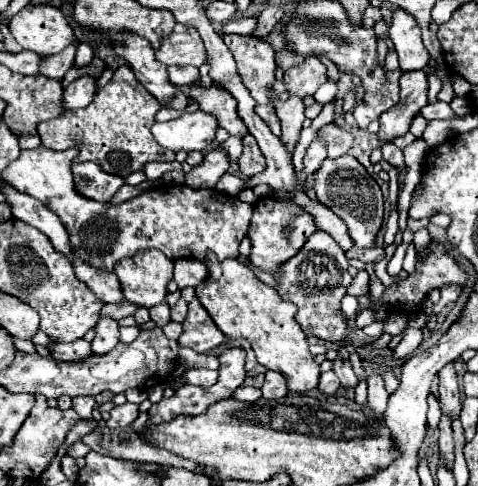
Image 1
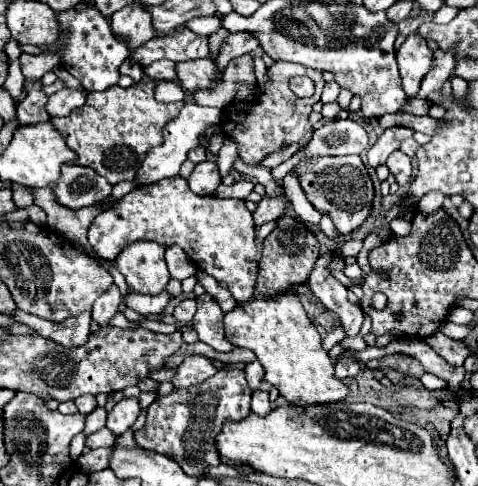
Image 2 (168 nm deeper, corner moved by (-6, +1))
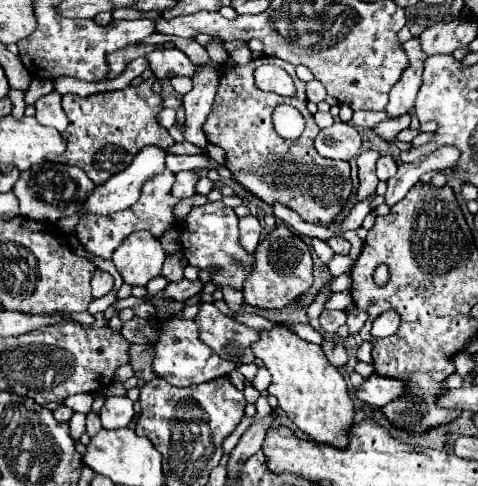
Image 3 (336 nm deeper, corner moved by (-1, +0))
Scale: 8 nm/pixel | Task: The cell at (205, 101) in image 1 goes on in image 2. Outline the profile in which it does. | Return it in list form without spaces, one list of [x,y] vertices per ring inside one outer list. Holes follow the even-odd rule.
[[[210,58],[176,62],[176,78],[188,92],[192,92],[196,86],[214,88],[220,82],[214,80],[214,76],[216,76],[216,66]]]

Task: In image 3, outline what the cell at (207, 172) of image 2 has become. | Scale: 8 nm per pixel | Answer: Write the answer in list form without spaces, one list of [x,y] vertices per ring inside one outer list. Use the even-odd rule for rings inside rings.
[[[181,171],[175,177],[177,177],[175,179],[175,185],[173,185],[175,197],[179,197],[179,199],[193,197],[195,195],[195,185],[199,181],[199,175],[195,171]]]

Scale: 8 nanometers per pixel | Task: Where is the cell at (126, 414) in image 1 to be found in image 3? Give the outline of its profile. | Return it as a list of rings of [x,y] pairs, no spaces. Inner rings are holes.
[[[107,397],[101,409],[101,423],[105,429],[121,429],[131,423],[133,415],[133,401],[129,397]]]

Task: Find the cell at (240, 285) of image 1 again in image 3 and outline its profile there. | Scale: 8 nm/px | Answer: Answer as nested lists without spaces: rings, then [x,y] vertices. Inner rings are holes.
[[[275,323],[271,329],[259,331],[259,341],[251,345],[251,351],[269,369],[273,379],[267,393],[277,397],[287,417],[317,443],[343,447],[347,443],[347,429],[353,423],[353,401],[347,391],[347,381],[327,361],[321,345],[301,339],[285,323]]]

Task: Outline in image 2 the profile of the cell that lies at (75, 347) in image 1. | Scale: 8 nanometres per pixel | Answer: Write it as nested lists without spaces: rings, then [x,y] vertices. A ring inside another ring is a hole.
[[[16,310],[12,314],[12,318],[16,322],[20,322],[20,324],[26,324],[26,326],[34,328],[40,336],[50,338],[50,340],[56,340],[64,348],[76,348],[76,346],[82,346],[88,340],[92,314],[90,312],[84,312],[80,316],[70,316],[68,320],[62,320],[60,324],[48,322],[48,320],[40,320],[38,316],[26,314],[22,310]]]

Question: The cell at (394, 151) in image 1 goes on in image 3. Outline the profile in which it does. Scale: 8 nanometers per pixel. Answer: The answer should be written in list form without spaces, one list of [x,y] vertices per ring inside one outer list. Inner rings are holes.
[[[389,155],[379,157],[379,161],[377,161],[377,177],[379,177],[381,181],[387,181],[387,179],[391,179],[395,173],[397,173],[397,163],[395,163],[395,159],[389,157]]]

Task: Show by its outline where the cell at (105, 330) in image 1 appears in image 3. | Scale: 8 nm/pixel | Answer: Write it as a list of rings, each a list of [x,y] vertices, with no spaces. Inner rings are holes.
[[[97,269],[97,271],[95,271],[95,277],[93,277],[93,281],[91,281],[91,287],[93,287],[93,297],[95,297],[95,299],[105,297],[105,295],[113,289],[113,277],[111,277],[107,271]]]

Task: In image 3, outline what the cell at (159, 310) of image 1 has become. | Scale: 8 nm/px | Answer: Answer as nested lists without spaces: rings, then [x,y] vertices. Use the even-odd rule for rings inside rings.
[[[167,257],[165,265],[163,265],[163,277],[165,277],[169,283],[173,283],[173,281],[181,281],[181,279],[183,279],[183,267],[179,265],[177,259]]]

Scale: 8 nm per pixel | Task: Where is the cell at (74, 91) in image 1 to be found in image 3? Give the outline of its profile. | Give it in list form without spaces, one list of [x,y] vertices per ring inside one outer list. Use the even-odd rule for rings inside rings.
[[[53,91],[53,93],[45,95],[45,97],[41,97],[41,99],[35,103],[35,109],[37,109],[35,117],[37,117],[39,123],[47,123],[47,125],[55,127],[55,129],[61,131],[61,133],[67,129],[69,121],[67,121],[67,117],[65,117],[65,111],[63,111],[63,107],[61,107],[61,95],[59,95],[57,91]]]

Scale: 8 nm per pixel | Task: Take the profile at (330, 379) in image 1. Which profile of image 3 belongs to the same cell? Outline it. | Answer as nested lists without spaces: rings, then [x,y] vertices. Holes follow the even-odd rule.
[[[325,339],[321,347],[323,347],[323,351],[325,351],[331,365],[335,365],[335,367],[345,367],[347,365],[347,353],[345,353],[345,347],[343,347],[341,341]]]

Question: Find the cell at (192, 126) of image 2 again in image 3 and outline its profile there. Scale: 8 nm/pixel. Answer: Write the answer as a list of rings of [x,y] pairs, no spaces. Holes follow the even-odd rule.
[[[147,145],[147,147],[143,147],[143,149],[135,155],[133,163],[131,163],[123,173],[117,173],[115,177],[111,177],[111,179],[105,181],[103,185],[97,185],[95,193],[93,193],[91,197],[87,197],[87,201],[85,201],[85,205],[83,205],[81,211],[83,211],[85,215],[107,215],[107,213],[115,213],[115,211],[123,211],[123,209],[131,207],[133,203],[139,201],[139,197],[141,197],[141,187],[145,185],[145,181],[153,179],[155,175],[161,175],[161,173],[167,169],[165,157],[167,157],[167,151],[161,149],[161,147],[157,147],[157,145]]]

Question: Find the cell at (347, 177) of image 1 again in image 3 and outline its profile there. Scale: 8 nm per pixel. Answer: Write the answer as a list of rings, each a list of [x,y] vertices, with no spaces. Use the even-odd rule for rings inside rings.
[[[259,57],[253,59],[249,65],[237,65],[229,67],[223,71],[215,105],[203,125],[203,131],[207,133],[209,143],[219,145],[225,149],[227,155],[227,167],[235,173],[235,179],[255,193],[259,199],[267,203],[283,203],[295,213],[299,213],[305,221],[319,225],[319,227],[329,227],[335,223],[337,215],[343,211],[351,191],[353,191],[353,181],[351,181],[351,167],[345,161],[333,161],[333,159],[323,159],[317,149],[313,147],[313,139],[319,131],[313,115],[307,109],[307,93],[305,93],[305,81],[301,81],[295,73],[295,65],[289,65],[283,59],[277,57]],[[259,65],[279,65],[283,67],[295,81],[297,95],[295,97],[281,97],[277,93],[267,93],[261,91],[255,85],[255,69]],[[277,105],[293,105],[299,109],[299,113],[305,117],[305,131],[299,139],[283,139],[277,135],[273,127],[273,111]]]

